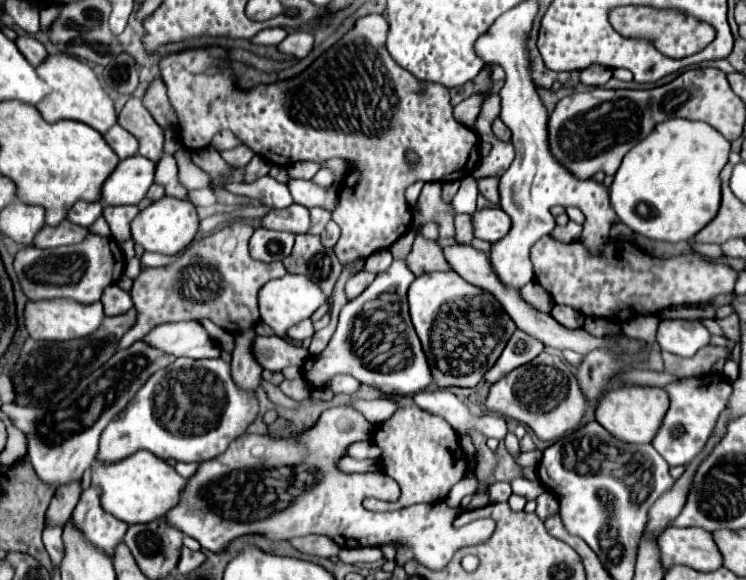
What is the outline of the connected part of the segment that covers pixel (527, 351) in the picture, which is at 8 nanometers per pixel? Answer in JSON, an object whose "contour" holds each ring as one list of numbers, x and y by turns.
{"contour":[[516,330,512,334,510,342,506,344,502,356,498,358,498,362,486,372,484,380,490,382,490,384,498,382,502,376,506,376,508,372,512,372,514,368,518,368,518,366,534,360,542,350,544,350,544,346,536,338,532,338,530,334,526,334,522,330]]}

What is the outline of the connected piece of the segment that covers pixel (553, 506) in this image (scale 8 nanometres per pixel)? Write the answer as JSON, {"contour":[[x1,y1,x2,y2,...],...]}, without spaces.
{"contour":[[544,492,544,494,540,494,538,498,536,498,536,514,544,520,544,518,548,518,550,514,554,514,556,510,558,510,558,500,556,500,556,496,554,494,550,494,550,492]]}

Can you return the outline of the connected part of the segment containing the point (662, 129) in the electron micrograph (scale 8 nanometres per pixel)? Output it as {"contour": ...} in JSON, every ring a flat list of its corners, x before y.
{"contour":[[672,118,658,124,648,138,644,138,626,154,614,176,614,182,610,186,610,200,618,214,618,220,624,222,634,232,652,240,680,242,694,238,718,214,720,170,726,166,728,154,730,142,706,122]]}

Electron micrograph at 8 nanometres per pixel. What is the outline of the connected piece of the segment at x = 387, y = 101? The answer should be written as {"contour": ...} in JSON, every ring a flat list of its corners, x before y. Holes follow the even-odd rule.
{"contour":[[370,14,370,16,364,16,356,22,356,26,338,42,334,44,328,52,324,52,300,78,294,78,290,82,278,82,278,84,270,84,270,86,258,86,254,90,238,90,236,84,234,84,234,76,230,74,230,70,226,68,226,52,224,48,206,48,206,50,198,50,198,52,180,52,180,54,174,54,174,56,166,56,162,62,160,62,160,72,162,72,162,80,168,88,168,98,174,106,174,110,178,112,178,118,180,118,180,128,178,128,178,134,180,134,180,140,182,144,188,148,188,150,200,150,200,148,206,148,210,144,210,140,214,138,214,134,222,132,222,130,232,130,250,150,254,150,258,156,262,156,264,160,268,160,270,164,276,164,276,166,290,166,294,162,300,162,300,160,310,160,310,162,324,162,324,160,330,160,330,158,342,158,342,160,348,160,352,164,352,170,348,173,346,181,342,181,341,188,338,190,338,208,332,212,332,220,340,226,340,238,338,238,338,244,332,248,340,260,340,264,346,268,350,264,354,264,356,260,360,258,368,258,370,254,374,254,376,250,382,250,382,248,390,248,402,234,408,232,410,228,410,222,412,222,412,216,408,212,408,204,404,200,404,190,414,182,418,180,434,180,434,182,450,182,454,180,454,176,466,168,468,164,468,174,472,174,476,162,478,162,478,136,474,130,462,126,460,122,454,120,452,116,452,104,450,104,450,94,444,86,438,86,438,84,430,84,430,82,420,82,416,80,408,70,402,70,402,66,398,66,388,50,386,50,386,34,388,34,388,22,384,16,380,14],[412,148,418,156,420,156,420,162,414,165,409,165,404,162,404,152]]}

